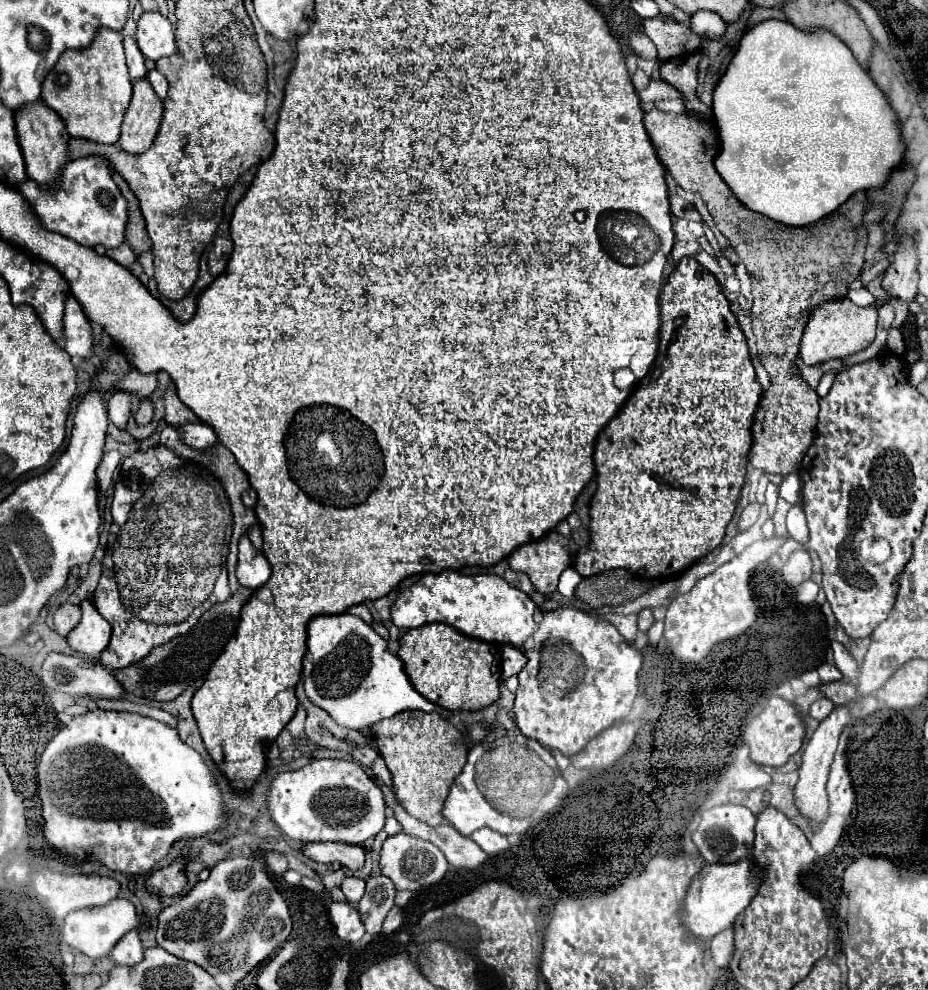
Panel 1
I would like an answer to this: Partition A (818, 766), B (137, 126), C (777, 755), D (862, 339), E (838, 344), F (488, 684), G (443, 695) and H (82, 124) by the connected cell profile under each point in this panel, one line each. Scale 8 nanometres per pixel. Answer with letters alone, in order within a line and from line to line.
A
B
C
D E
F G
H

